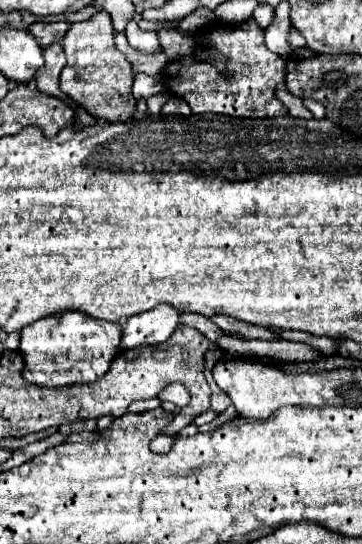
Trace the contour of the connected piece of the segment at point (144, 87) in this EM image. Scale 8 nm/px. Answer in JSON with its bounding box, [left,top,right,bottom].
[132,74,163,100]

